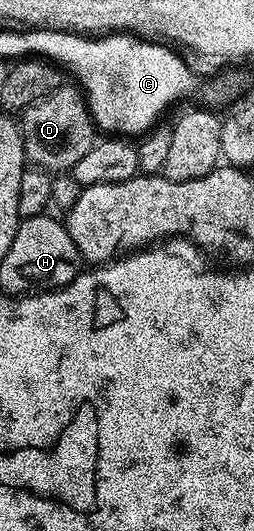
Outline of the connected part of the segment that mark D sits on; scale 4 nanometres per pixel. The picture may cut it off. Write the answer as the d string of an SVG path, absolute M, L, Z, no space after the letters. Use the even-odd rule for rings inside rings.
M66 82L58 90L51 92L38 103L25 108L22 113L22 131L24 133L24 154L29 165L44 169L49 174L67 173L98 143L98 129L88 112L83 91L75 83Z

